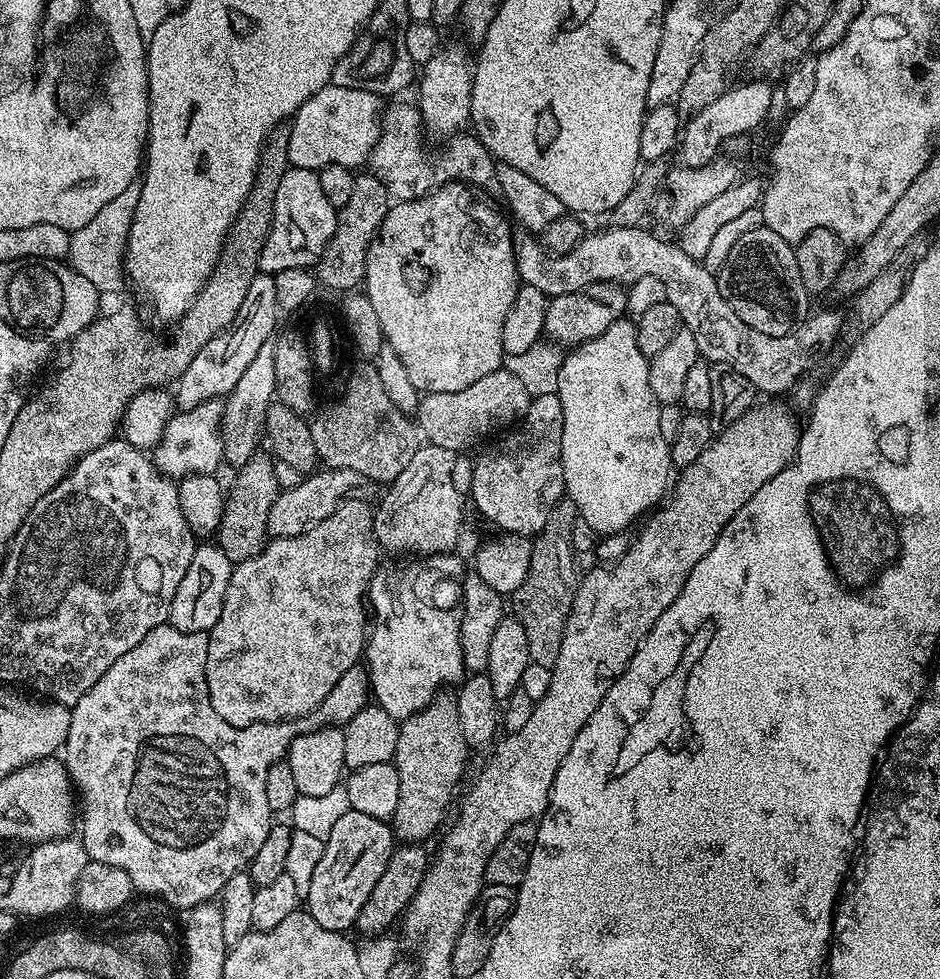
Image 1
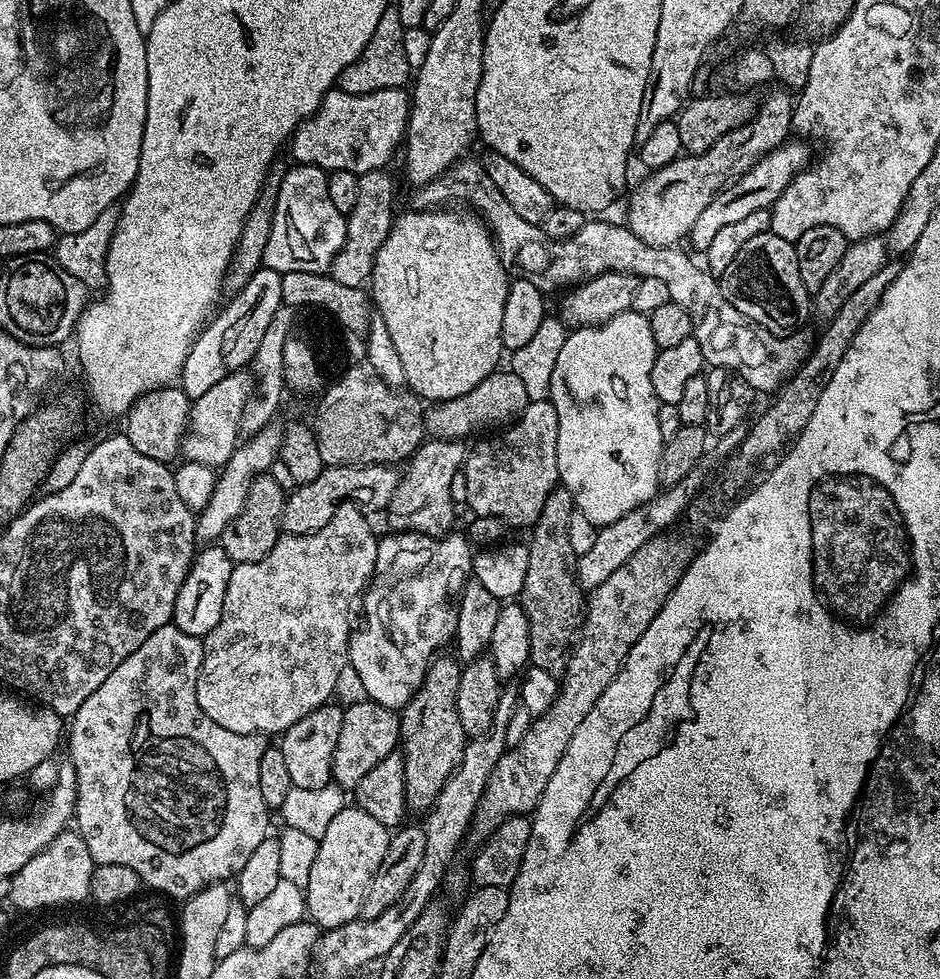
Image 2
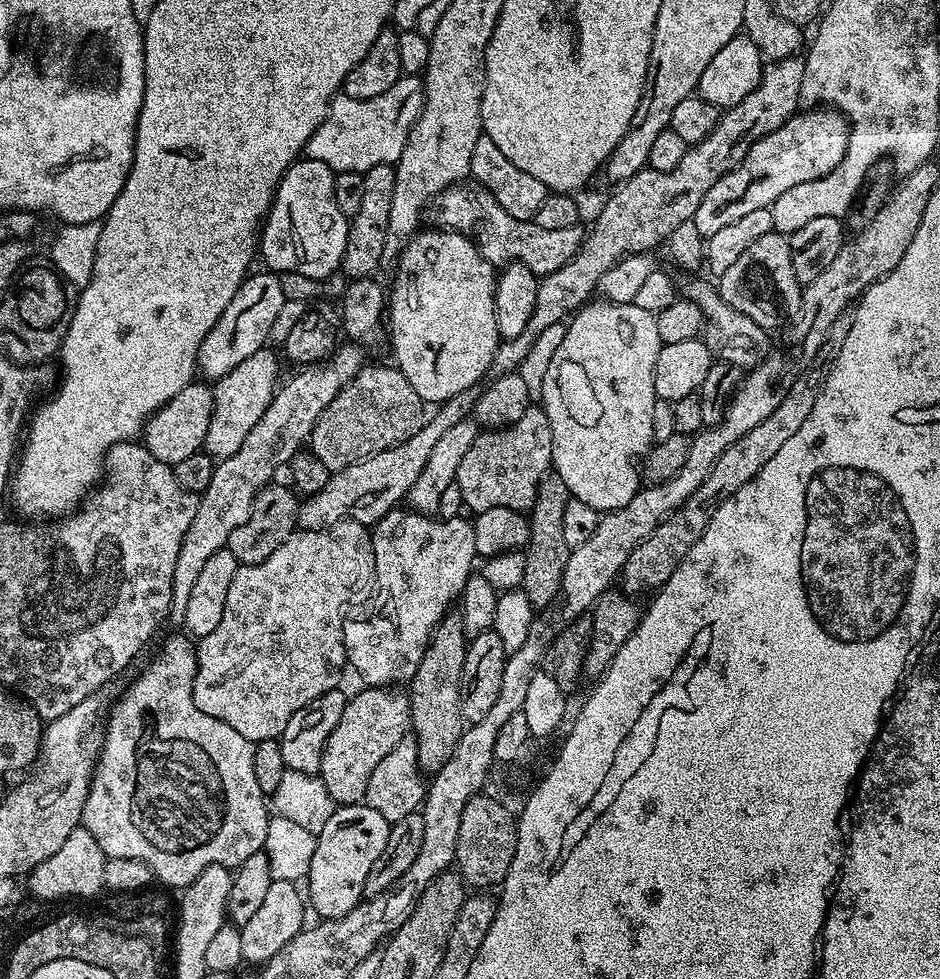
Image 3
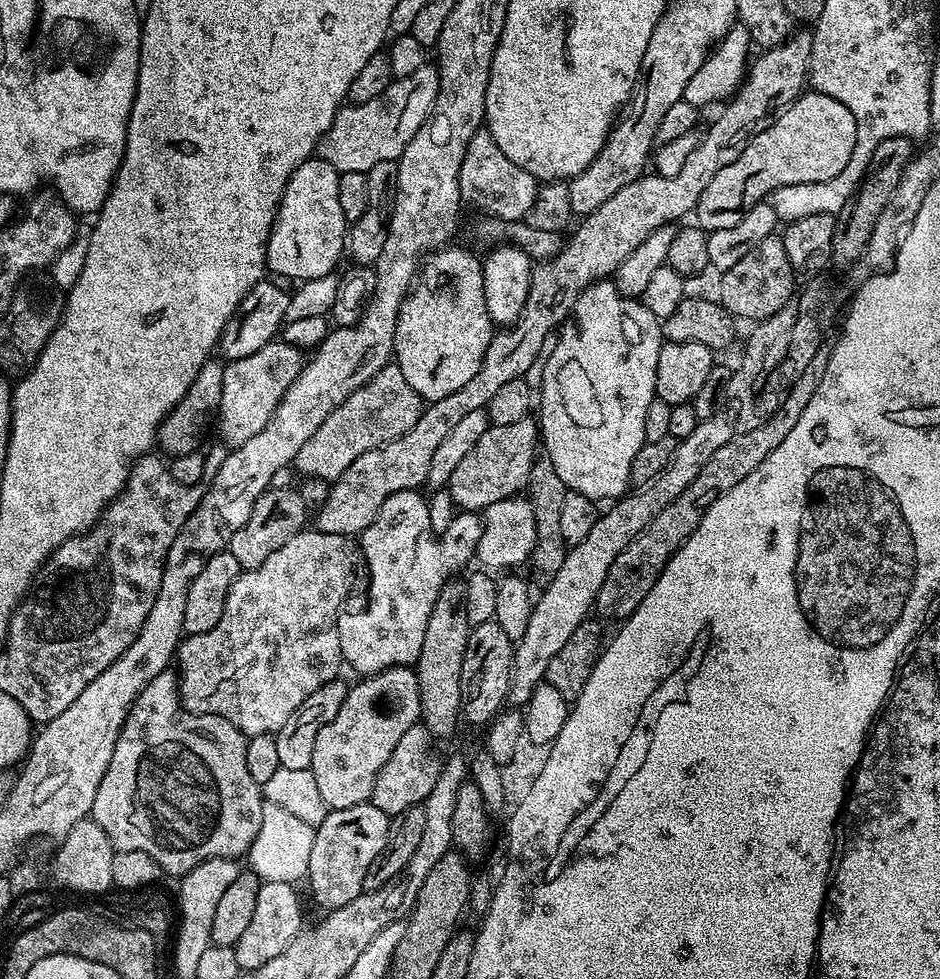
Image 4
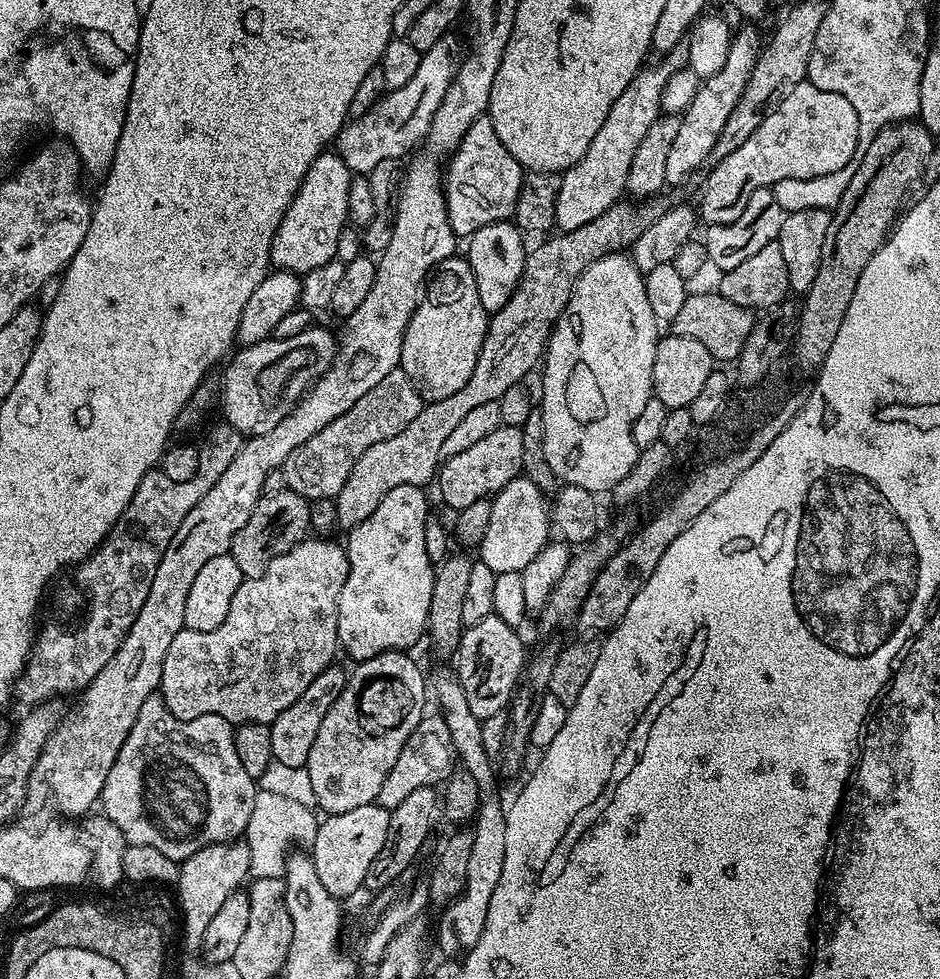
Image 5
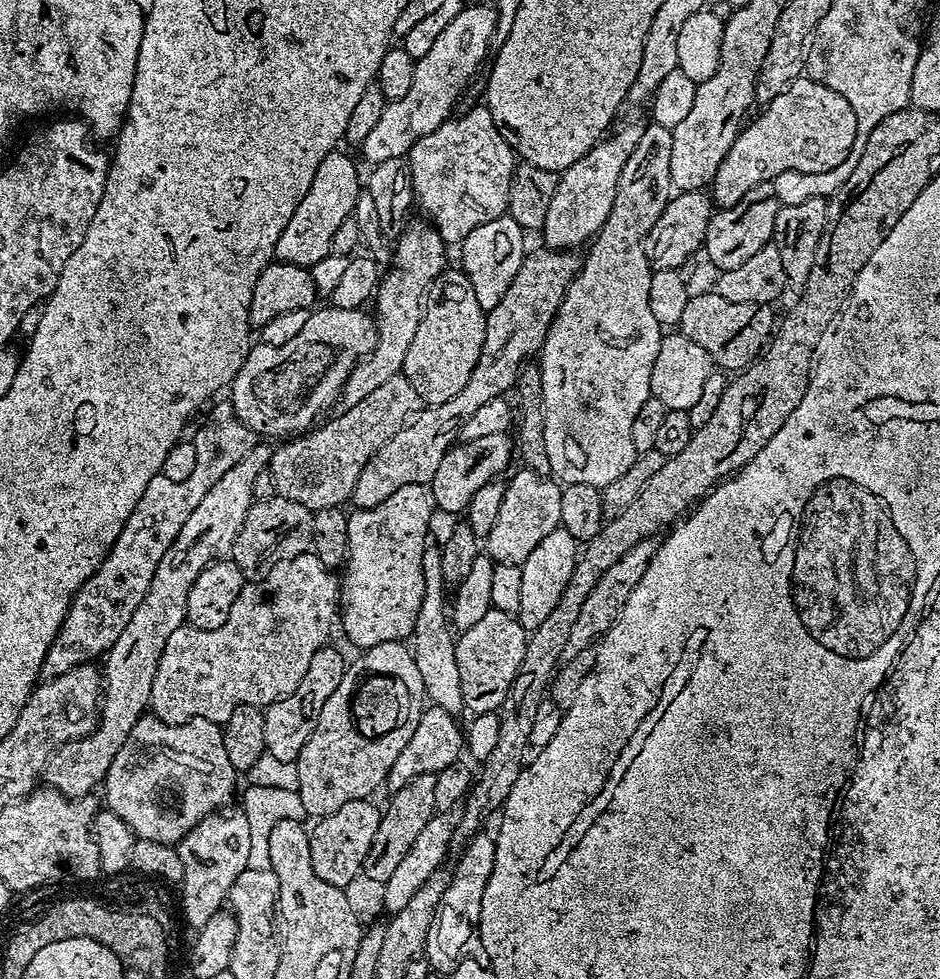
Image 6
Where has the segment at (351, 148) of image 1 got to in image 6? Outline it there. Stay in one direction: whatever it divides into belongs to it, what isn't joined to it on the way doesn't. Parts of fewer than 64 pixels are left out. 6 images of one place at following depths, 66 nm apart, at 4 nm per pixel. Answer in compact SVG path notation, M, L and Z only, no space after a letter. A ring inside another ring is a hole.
M491 3L461 7L454 22L450 22L450 26L438 34L438 42L434 42L430 51L417 60L414 86L410 86L406 98L387 101L382 110L382 118L378 118L378 126L366 134L362 151L369 165L386 162L386 158L407 157L418 138L438 130L438 126L442 126L453 115L452 107L459 102L464 87L471 82L480 63L489 59L493 47L492 35L495 32L496 10Z

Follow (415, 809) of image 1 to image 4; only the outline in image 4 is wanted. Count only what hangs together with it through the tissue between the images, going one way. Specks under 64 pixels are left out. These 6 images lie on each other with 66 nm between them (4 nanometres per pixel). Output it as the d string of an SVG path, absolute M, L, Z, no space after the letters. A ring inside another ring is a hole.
M463 579L447 580L438 590L434 610L426 621L426 634L422 637L422 654L418 654L414 671L420 683L420 720L433 737L448 736L456 728L456 716L461 715L460 679L462 662L466 654L466 642L470 625L466 618L467 583Z

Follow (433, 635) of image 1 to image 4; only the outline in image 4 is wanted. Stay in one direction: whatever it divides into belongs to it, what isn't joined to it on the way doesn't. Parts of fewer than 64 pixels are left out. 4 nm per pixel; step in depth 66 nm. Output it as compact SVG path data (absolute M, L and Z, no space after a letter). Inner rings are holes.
M402 490L390 494L390 498L386 498L386 502L382 502L382 510L378 510L378 514L374 518L374 522L370 522L370 526L366 526L366 530L361 532L358 537L358 547L362 557L363 567L368 567L368 608L364 608L361 612L341 611L340 621L338 622L338 642L340 643L340 655L343 663L348 664L354 671L360 672L361 677L373 676L375 672L381 672L387 668L403 668L405 666L415 665L418 654L422 654L422 637L426 634L426 621L430 619L430 610L434 610L434 602L438 598L438 590L442 590L442 586L447 580L453 579L471 561L476 554L476 544L482 536L483 515L479 512L457 511L456 516L450 522L450 526L446 531L436 533L430 526L430 518L428 517L427 499L416 490Z

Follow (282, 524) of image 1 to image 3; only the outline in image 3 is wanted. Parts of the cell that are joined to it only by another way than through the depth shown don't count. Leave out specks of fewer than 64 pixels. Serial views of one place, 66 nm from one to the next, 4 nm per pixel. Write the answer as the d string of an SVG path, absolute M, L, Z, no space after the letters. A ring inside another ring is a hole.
M470 391L445 400L433 411L436 412L433 416L431 413L425 419L422 430L418 430L414 438L406 438L406 442L398 446L376 452L358 464L347 464L345 468L333 471L322 490L313 496L304 496L299 501L296 510L297 525L306 532L317 532L349 518L369 526L375 525L376 521L381 520L407 497L408 491L418 480L418 474L422 474L422 466L426 466L438 438L442 438L450 426L465 419L475 409L477 397L475 391Z

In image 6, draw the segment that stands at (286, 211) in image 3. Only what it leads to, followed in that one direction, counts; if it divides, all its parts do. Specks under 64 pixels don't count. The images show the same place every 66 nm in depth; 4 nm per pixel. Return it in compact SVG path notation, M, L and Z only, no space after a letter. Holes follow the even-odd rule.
M343 150L326 154L318 170L314 174L314 182L310 182L310 190L306 190L306 198L298 202L298 210L294 210L294 218L286 222L286 230L282 230L282 238L278 238L275 259L286 264L297 264L311 269L314 262L322 262L322 258L333 255L332 243L340 232L340 227L349 223L354 202L362 190L362 172Z

